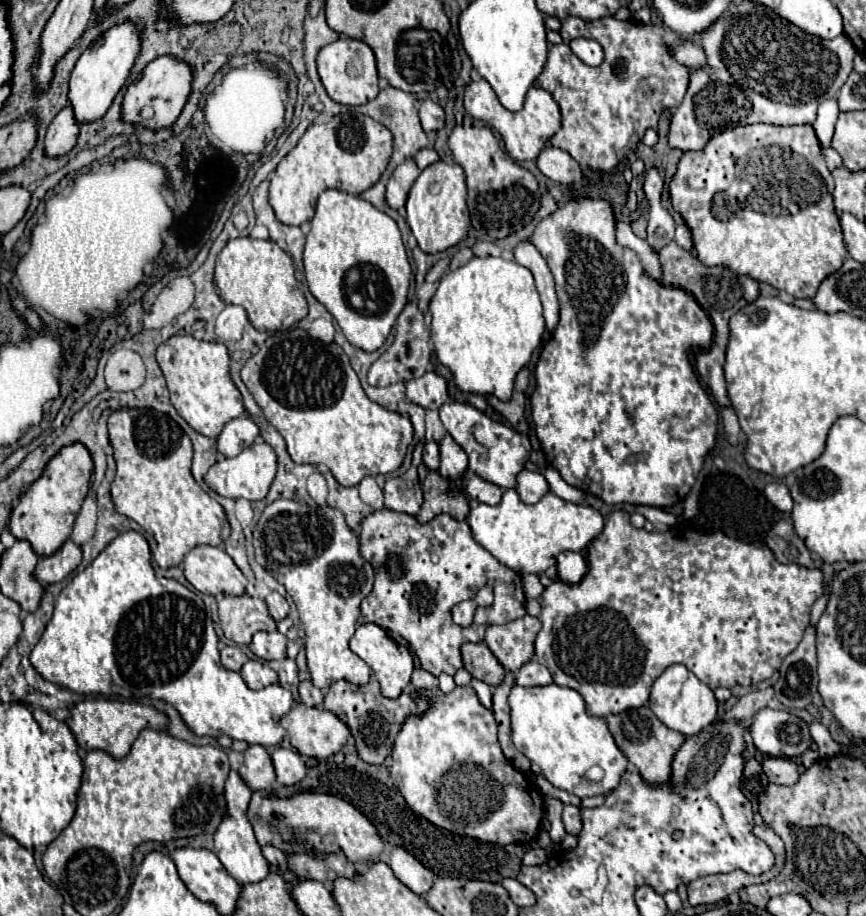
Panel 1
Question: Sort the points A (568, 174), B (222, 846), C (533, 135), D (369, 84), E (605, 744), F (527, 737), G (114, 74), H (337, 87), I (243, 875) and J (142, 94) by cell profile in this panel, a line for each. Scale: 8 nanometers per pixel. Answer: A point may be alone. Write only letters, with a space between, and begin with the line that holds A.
A
B I
C
D H
E F
G
J

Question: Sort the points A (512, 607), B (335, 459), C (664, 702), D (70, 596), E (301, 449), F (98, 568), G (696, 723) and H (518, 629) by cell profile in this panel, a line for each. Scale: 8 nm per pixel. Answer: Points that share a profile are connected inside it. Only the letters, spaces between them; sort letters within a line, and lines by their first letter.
A
B E
C G
D F
H

